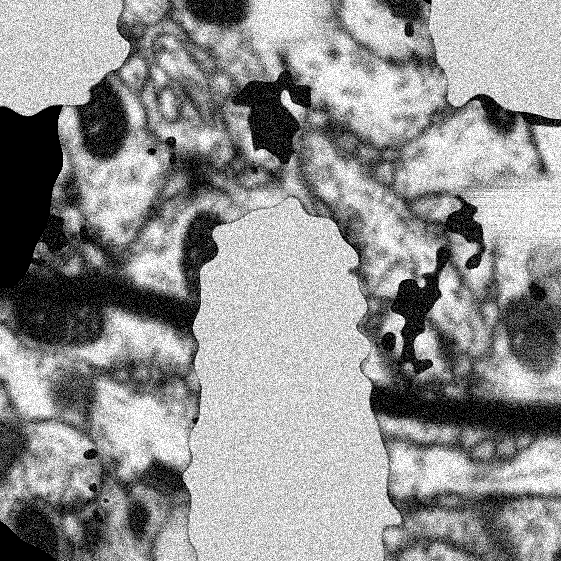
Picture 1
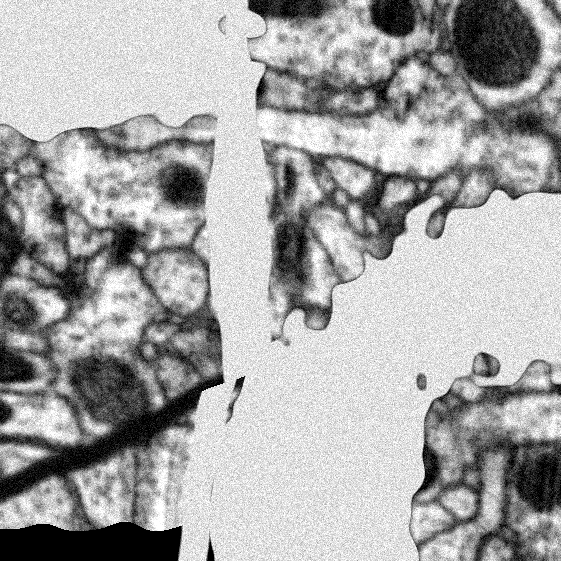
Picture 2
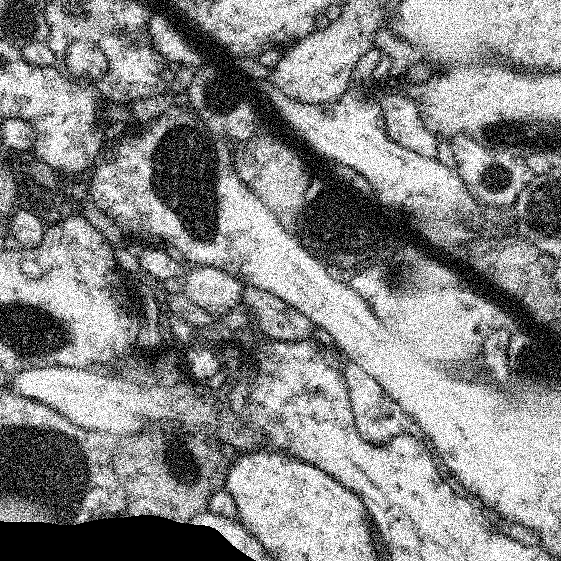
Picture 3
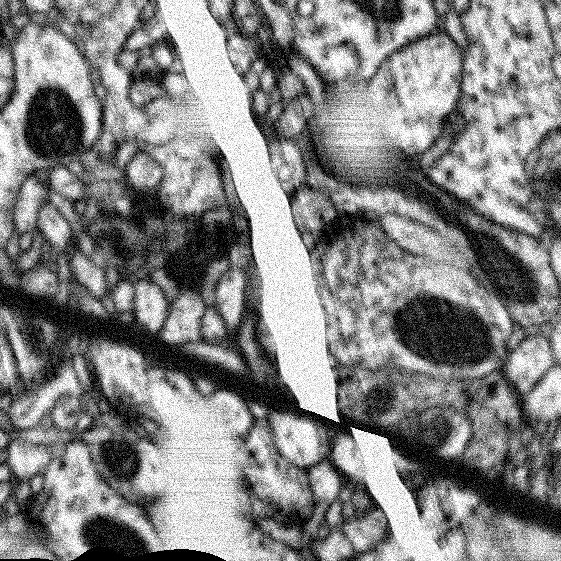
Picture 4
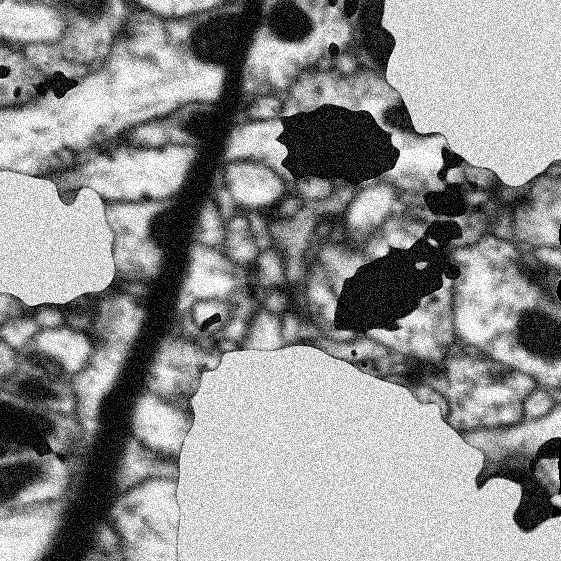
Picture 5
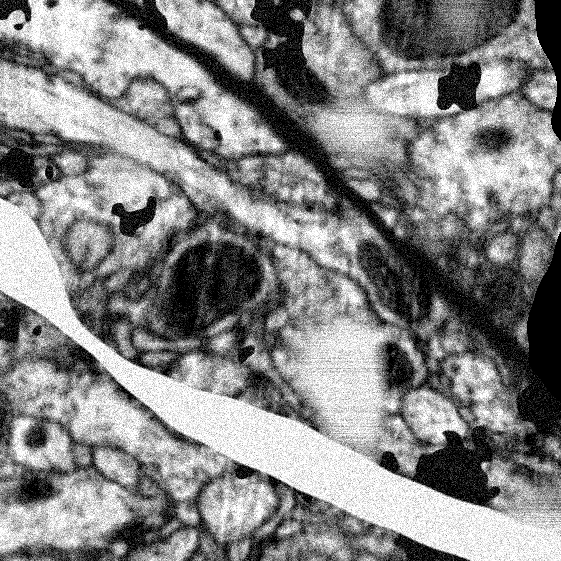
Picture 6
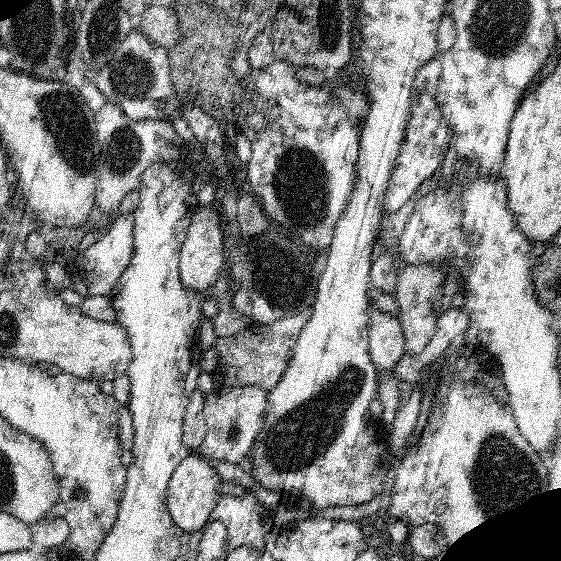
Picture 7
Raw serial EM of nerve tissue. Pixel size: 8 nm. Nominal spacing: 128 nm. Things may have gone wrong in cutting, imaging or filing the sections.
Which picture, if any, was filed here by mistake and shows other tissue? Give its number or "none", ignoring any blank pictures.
4

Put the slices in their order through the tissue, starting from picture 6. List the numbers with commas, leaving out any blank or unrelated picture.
6, 3, 7, 1, 5, 2

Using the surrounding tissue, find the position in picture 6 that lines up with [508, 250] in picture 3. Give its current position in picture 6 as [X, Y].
[15, 364]

